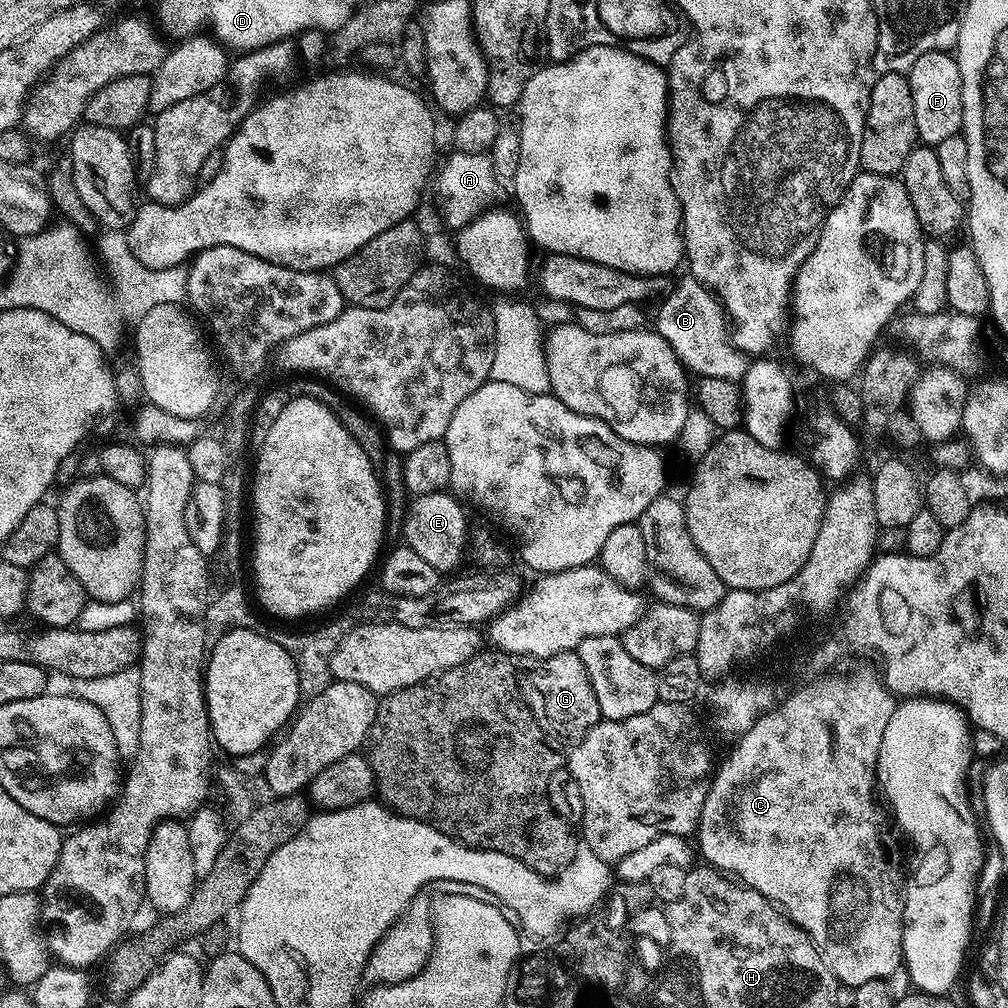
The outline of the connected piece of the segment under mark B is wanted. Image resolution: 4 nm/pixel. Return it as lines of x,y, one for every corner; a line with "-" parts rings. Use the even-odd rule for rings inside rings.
684,274
680,281
675,281
660,305
655,331
672,347
689,373
697,372
700,378
709,376
743,381
750,363
749,357
736,348
723,304
704,285
699,284
691,274

